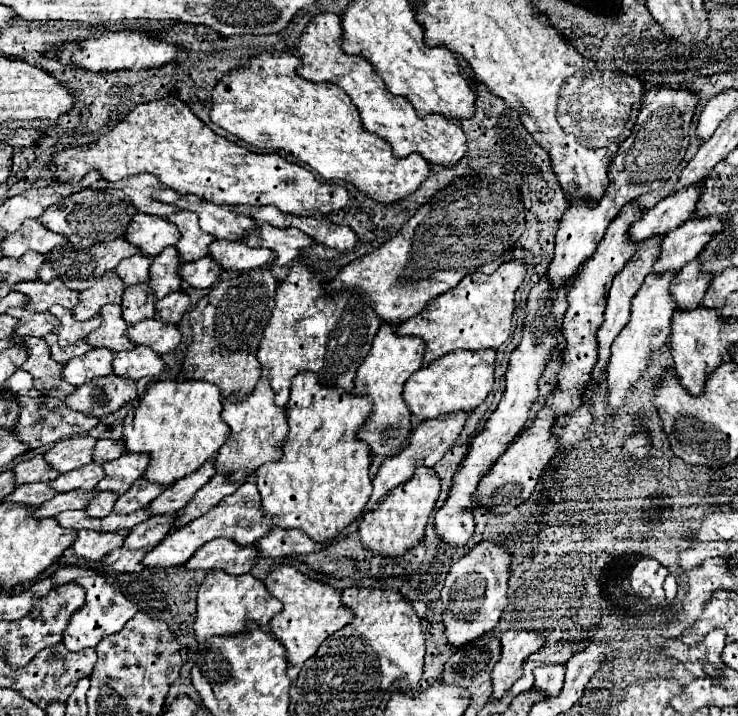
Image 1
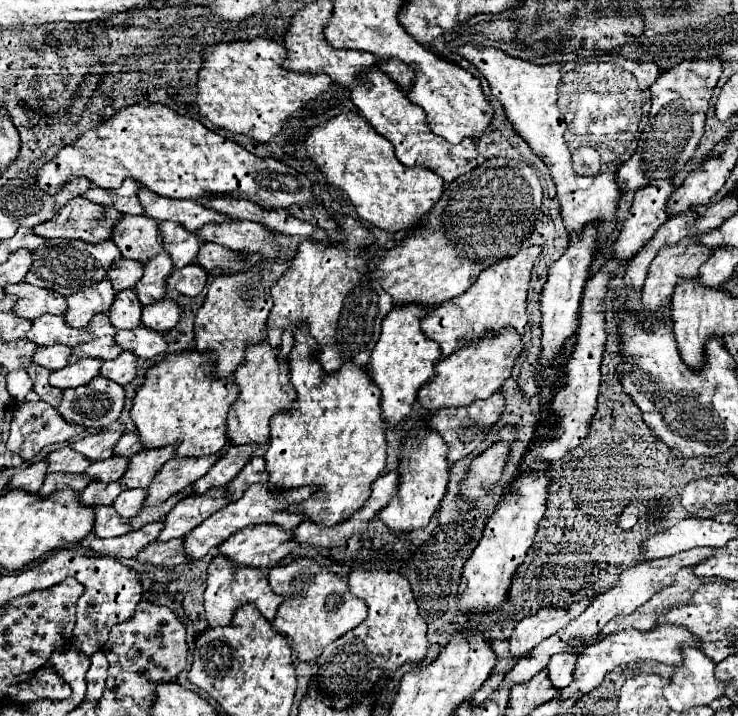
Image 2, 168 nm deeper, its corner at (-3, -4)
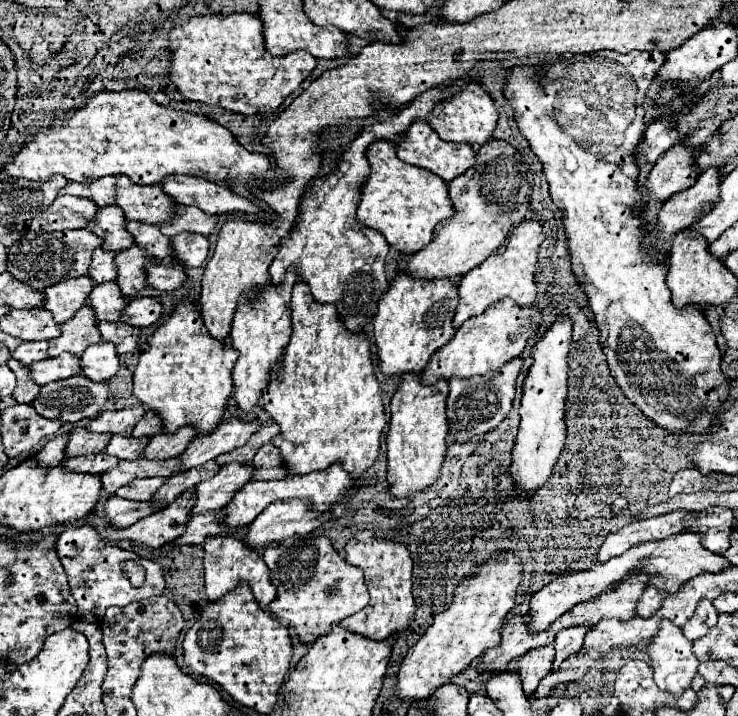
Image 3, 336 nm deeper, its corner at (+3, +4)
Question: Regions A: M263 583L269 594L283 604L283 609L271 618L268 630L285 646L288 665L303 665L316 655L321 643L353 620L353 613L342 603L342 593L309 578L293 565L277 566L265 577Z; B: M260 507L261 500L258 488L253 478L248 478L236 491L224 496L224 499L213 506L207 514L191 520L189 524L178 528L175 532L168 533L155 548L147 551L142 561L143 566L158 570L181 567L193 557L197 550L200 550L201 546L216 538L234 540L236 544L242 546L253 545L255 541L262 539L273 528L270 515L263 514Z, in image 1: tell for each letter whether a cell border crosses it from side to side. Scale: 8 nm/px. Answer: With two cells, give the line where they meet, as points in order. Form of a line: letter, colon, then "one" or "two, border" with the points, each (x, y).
A: one
B: one

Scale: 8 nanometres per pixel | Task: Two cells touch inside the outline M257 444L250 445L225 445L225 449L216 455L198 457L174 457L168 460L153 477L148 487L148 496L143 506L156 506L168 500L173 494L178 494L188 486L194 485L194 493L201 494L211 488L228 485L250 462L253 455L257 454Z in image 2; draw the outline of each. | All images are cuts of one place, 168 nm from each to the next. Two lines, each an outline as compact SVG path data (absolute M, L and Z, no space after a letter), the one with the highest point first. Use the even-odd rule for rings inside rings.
M257 444L225 445L220 459L215 461L202 478L194 482L194 493L201 494L211 488L228 485L257 452Z
M221 453L198 457L174 457L168 460L153 477L148 487L148 496L143 506L156 506L168 500L173 494L178 494L196 480L202 478Z

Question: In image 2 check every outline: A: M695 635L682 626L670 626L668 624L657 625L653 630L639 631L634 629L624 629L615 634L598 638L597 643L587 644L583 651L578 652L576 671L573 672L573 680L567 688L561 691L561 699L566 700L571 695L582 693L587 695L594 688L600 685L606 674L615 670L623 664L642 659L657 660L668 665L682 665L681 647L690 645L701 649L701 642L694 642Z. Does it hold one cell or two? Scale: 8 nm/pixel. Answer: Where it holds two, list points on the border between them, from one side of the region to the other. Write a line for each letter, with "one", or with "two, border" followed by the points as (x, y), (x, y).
A: one

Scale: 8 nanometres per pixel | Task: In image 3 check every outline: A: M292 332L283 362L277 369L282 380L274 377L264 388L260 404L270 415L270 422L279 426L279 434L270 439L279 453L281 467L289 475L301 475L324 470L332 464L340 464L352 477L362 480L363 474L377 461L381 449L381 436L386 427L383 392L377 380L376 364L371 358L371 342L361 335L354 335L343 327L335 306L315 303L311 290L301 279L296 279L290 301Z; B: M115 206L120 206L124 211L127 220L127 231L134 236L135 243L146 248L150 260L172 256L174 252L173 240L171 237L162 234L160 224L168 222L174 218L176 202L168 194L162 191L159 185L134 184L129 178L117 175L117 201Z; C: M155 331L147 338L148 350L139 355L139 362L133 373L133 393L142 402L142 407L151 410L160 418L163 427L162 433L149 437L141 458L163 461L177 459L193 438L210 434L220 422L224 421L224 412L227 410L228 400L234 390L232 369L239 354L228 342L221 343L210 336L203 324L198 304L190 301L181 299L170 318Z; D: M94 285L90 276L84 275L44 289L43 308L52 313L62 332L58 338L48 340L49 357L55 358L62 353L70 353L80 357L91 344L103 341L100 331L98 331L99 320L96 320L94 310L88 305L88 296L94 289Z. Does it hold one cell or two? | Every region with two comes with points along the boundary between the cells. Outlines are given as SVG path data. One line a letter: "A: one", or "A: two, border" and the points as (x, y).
A: one
B: two, border (127, 221), (146, 221), (159, 225)
C: two, border (163, 431), (170, 432), (182, 426), (190, 426), (197, 436)
D: two, border (87, 305), (83, 305), (69, 319), (58, 324)

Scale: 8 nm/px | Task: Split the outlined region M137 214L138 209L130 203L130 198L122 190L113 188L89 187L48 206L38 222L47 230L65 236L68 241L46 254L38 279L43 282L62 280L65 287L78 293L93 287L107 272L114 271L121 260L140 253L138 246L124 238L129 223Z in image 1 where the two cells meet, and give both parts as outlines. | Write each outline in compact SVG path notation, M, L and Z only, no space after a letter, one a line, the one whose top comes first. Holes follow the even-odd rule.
M89 187L48 206L39 216L38 222L47 230L65 236L74 246L91 247L125 237L129 223L137 214L138 209L130 203L130 198L122 190Z
M124 237L117 238L112 242L94 244L91 247L74 246L67 241L64 245L53 247L51 253L46 254L45 263L41 265L38 272L38 279L43 280L43 282L59 279L65 283L65 287L81 293L86 288L93 287L107 272L114 271L121 260L138 253L140 253L139 247L130 244Z

